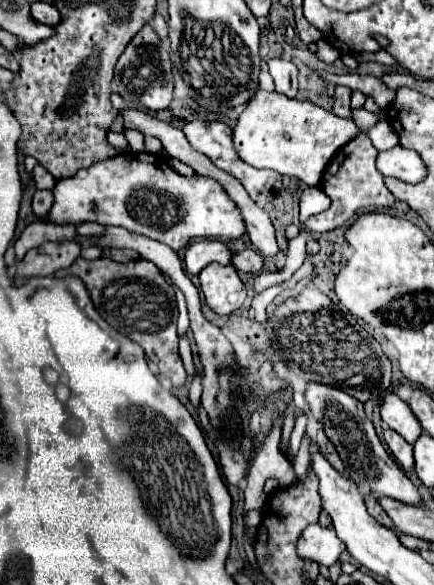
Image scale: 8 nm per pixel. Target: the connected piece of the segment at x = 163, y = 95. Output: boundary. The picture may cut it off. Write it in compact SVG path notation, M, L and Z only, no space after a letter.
M144 26L128 44L124 54L120 56L114 70L114 92L120 94L128 104L144 108L148 112L162 112L172 102L172 72L168 52L162 48L160 38L150 26Z

